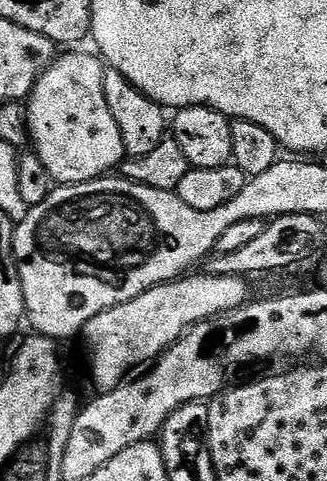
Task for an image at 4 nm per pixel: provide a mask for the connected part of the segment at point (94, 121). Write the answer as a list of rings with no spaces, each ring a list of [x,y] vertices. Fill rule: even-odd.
[[[67,50],[64,54],[56,55],[51,65],[39,75],[27,106],[27,129],[31,132],[30,143],[33,150],[45,162],[45,170],[49,170],[52,181],[60,185],[80,184],[106,177],[120,167],[125,159],[121,130],[117,126],[117,118],[109,110],[109,102],[105,102],[105,86],[103,73],[105,64],[98,55],[90,56],[87,52]]]

